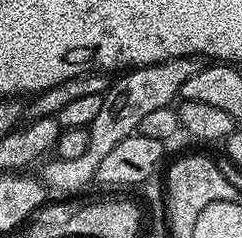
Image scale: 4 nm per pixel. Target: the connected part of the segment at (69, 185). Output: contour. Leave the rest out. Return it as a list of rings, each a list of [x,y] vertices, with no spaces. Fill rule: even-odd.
[[[184,56],[151,66],[131,68],[124,74],[118,75],[110,83],[109,91],[103,96],[103,110],[99,110],[95,122],[91,122],[88,126],[87,150],[80,158],[46,159],[39,168],[41,183],[50,193],[61,192],[57,194],[65,198],[73,198],[81,194],[89,183],[92,185],[96,181],[103,157],[118,142],[123,142],[123,138],[134,135],[140,129],[143,118],[147,118],[147,114],[170,107],[174,103],[173,99],[176,101],[180,97],[183,85],[192,76],[199,74],[199,70],[203,70],[206,63],[204,56]]]

